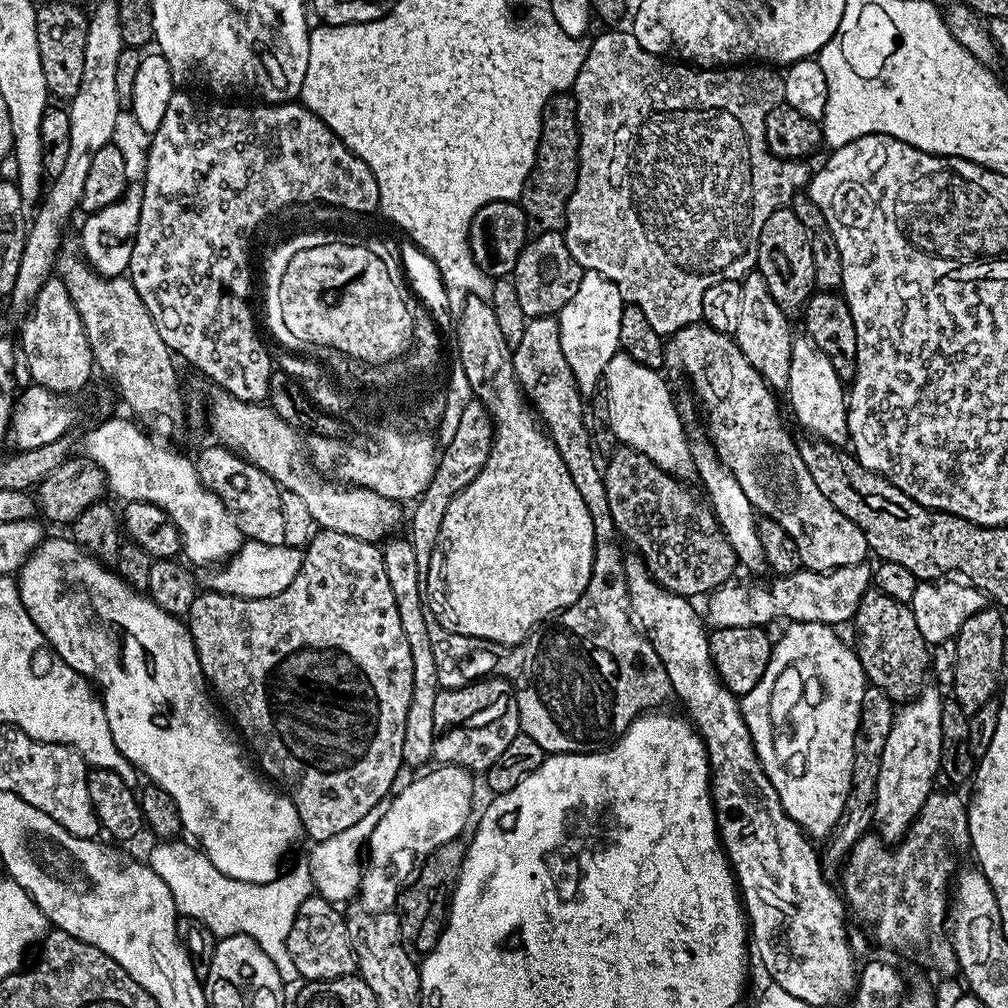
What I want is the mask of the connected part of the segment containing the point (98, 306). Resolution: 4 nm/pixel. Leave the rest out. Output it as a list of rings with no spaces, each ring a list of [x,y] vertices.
[[[68,242],[61,247],[54,272],[66,286],[82,318],[82,326],[90,342],[95,367],[99,371],[101,368],[112,379],[113,386],[120,391],[120,396],[124,399],[125,406],[133,412],[129,412],[133,417],[143,421],[157,437],[174,435],[184,424],[184,398],[180,394],[180,376],[176,373],[177,361],[174,359],[173,352],[166,346],[166,342],[162,342],[162,334],[158,334],[158,326],[154,326],[154,318],[150,318],[150,310],[146,310],[142,298],[138,298],[138,290],[134,290],[132,281],[127,275],[101,276],[84,259],[77,245],[72,244]]]

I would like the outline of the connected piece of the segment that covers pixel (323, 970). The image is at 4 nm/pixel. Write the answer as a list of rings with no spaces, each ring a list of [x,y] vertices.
[[[311,894],[306,898],[304,902],[298,908],[297,916],[294,918],[293,926],[290,927],[290,934],[288,938],[288,950],[290,957],[294,960],[294,966],[296,967],[295,975],[297,977],[305,976],[303,979],[305,981],[311,982],[314,980],[337,980],[340,976],[351,976],[356,972],[356,956],[352,952],[352,943],[348,941],[348,926],[346,923],[345,913],[340,913],[341,910],[335,903],[328,900],[324,900],[323,897],[317,894]]]

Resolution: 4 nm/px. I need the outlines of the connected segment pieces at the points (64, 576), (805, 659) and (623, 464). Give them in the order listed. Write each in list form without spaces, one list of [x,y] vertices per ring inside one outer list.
[[[45,538],[20,567],[18,587],[26,614],[48,639],[48,645],[98,689],[114,746],[137,773],[149,776],[146,778],[151,783],[174,798],[183,831],[200,840],[196,842],[214,867],[244,883],[268,883],[279,876],[280,859],[302,832],[298,810],[287,794],[273,787],[240,757],[241,741],[226,723],[221,709],[215,703],[208,704],[210,692],[187,623],[179,616],[166,614],[143,591],[132,588],[70,538]]]
[[[792,622],[787,627],[780,640],[778,636],[773,643],[766,674],[762,674],[758,686],[740,700],[740,709],[746,718],[762,770],[766,770],[766,778],[770,778],[774,790],[778,790],[778,798],[786,814],[809,837],[824,838],[831,832],[834,822],[838,822],[846,794],[850,794],[854,738],[866,677],[860,657],[849,645],[848,648],[844,645],[843,638],[836,633],[839,631],[833,625]]]
[[[623,446],[617,449],[609,458],[608,465],[605,463],[602,468],[606,498],[610,502],[610,514],[614,518],[617,533],[637,548],[633,549],[648,567],[648,573],[666,590],[689,598],[707,597],[729,583],[733,579],[732,571],[737,571],[738,561],[711,507],[701,497],[700,501],[684,485],[687,483],[681,482],[677,477],[662,471],[654,462],[650,462],[646,454]]]

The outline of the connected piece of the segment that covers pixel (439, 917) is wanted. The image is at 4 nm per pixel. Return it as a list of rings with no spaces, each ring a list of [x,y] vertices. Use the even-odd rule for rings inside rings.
[[[460,838],[438,846],[438,850],[434,850],[425,858],[419,871],[396,900],[395,907],[400,918],[404,949],[413,958],[420,958],[431,952],[444,932],[448,910],[452,903],[452,893],[456,891],[456,884],[460,880],[460,867],[464,864],[465,851],[465,841]]]

